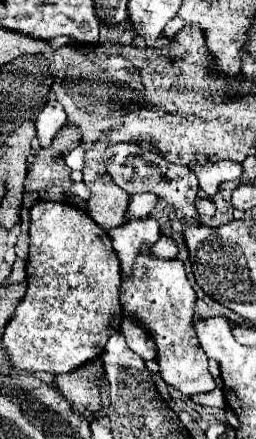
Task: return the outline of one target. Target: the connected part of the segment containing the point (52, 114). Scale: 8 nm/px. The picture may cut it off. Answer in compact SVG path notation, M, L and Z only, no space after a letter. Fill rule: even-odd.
M54 102L38 114L38 120L42 120L42 148L50 148L58 130L66 124L66 112L60 102Z

